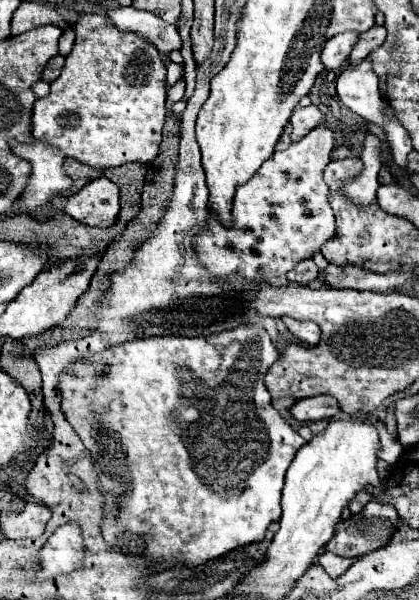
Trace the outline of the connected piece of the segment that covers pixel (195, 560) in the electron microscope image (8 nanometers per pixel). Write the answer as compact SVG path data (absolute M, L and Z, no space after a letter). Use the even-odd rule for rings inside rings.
M259 325L255 327L237 327L227 333L207 333L207 337L149 337L143 341L131 341L121 345L121 349L109 349L107 353L99 353L89 357L85 363L77 363L69 373L61 377L61 407L69 423L91 451L91 459L95 471L99 475L99 489L103 489L107 503L107 517L103 521L103 537L109 545L121 545L121 535L125 531L147 535L149 545L145 549L145 557L153 563L169 563L169 565L199 565L203 561L221 557L223 553L243 547L249 543L259 543L265 537L265 531L271 523L281 519L281 489L285 471L291 465L295 453L307 443L287 421L273 409L271 395L265 387L267 369L279 359L267 331ZM103 365L109 367L105 377L95 377Z

